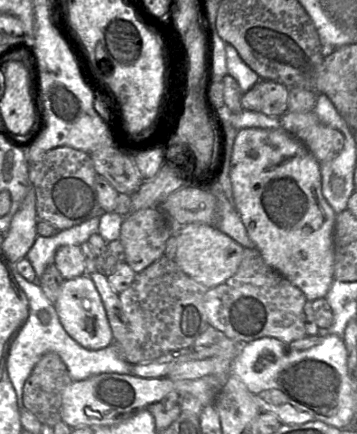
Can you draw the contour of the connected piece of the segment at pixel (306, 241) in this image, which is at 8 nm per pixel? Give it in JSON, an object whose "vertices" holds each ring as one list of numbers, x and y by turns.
{"vertices":[[246,128,236,133,230,161,234,207,264,262,299,288,308,302,326,297,334,279,336,213,322,194,320,163,283,129]]}

